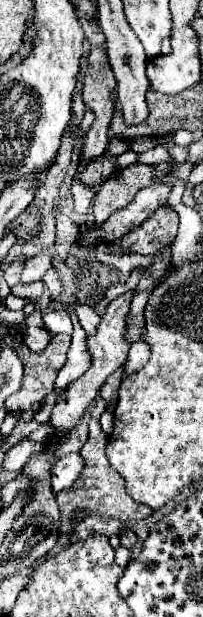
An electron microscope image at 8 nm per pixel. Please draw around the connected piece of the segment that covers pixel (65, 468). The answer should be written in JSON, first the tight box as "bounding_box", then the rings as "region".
{"bounding_box":[52,453,84,493],"region":[[[68,453],[56,461],[52,467],[52,491],[58,493],[62,489],[72,487],[72,483],[84,471],[84,459],[80,453]]]}

